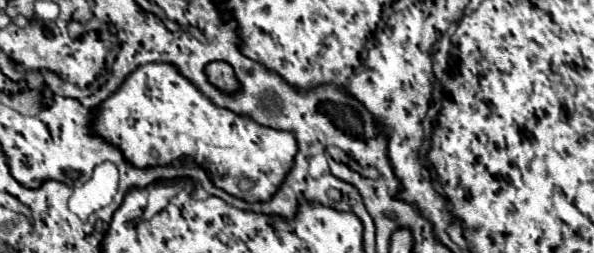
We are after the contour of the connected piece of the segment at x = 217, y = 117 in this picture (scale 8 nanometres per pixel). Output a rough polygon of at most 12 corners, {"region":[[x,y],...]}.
{"region":[[169,63],[137,67],[89,131],[137,169],[189,157],[269,201],[295,135],[213,105]]}

